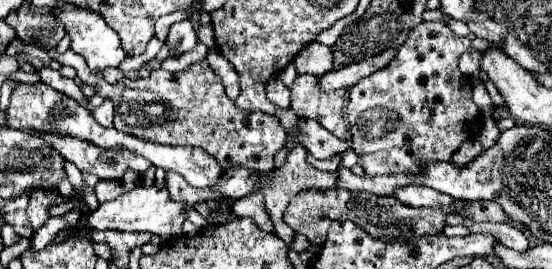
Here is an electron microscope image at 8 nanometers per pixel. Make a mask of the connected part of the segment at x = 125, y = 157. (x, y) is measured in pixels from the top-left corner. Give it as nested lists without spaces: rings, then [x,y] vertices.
[[[37,133],[37,135],[45,139],[51,147],[55,147],[67,161],[75,163],[81,171],[93,173],[99,179],[121,179],[129,169],[137,173],[145,173],[149,167],[153,167],[147,159],[137,157],[127,149],[105,151],[93,143],[73,137],[61,137],[49,133]]]

